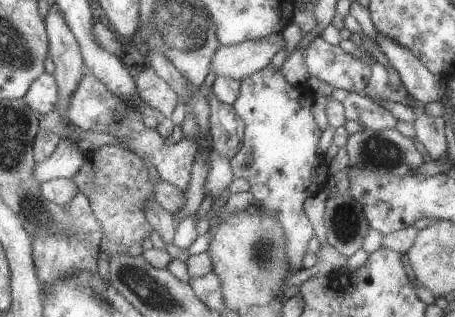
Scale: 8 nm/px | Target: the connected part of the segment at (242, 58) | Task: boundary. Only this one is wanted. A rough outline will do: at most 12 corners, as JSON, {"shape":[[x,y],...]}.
{"shape":[[281,33],[219,45],[210,58],[216,77],[257,72],[285,46]]}

